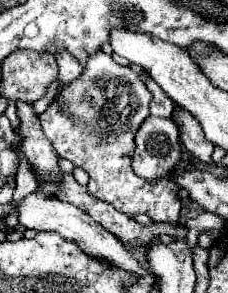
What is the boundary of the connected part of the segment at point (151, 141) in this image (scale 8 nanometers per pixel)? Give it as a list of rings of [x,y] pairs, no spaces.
[[[149,115],[135,133],[135,149],[131,157],[137,175],[149,181],[163,179],[173,171],[179,155],[179,131],[173,119]]]

